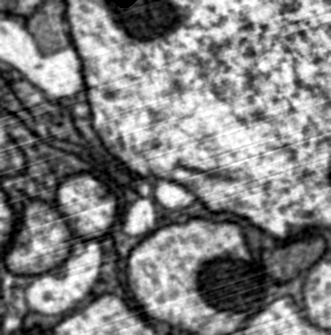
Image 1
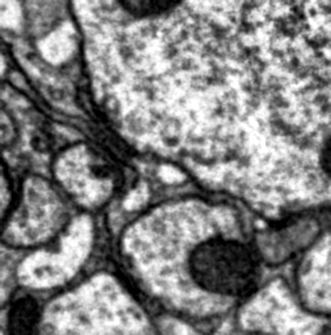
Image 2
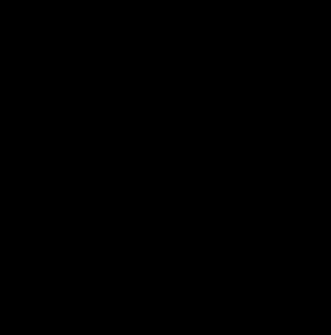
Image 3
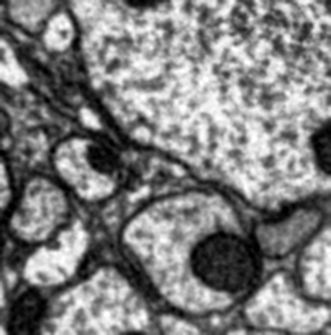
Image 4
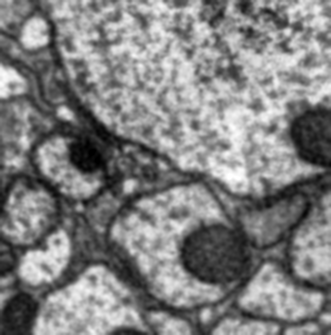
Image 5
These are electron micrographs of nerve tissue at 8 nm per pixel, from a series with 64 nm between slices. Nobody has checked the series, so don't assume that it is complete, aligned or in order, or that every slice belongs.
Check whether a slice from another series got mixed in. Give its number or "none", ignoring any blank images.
none

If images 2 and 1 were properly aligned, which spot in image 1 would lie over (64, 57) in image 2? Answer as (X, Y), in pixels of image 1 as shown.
(63, 81)

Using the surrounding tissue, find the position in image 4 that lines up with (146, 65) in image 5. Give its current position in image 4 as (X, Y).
(168, 67)

